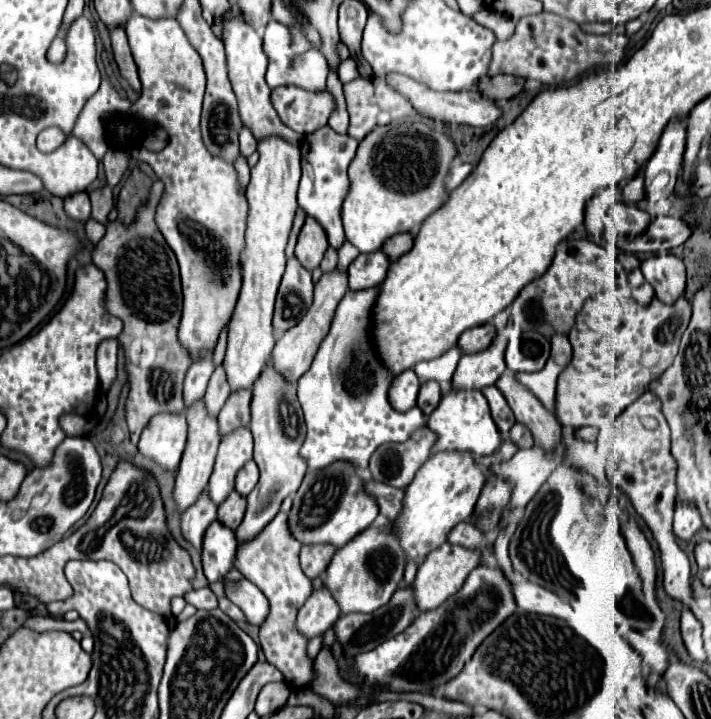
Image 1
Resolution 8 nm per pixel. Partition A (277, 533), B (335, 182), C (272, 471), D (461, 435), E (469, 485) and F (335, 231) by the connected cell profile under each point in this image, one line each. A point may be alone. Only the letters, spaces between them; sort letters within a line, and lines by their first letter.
A
B F
C
D
E

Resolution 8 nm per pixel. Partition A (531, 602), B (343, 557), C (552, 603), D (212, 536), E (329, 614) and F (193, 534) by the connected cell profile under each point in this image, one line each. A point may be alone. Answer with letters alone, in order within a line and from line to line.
A C
B
D
E
F

